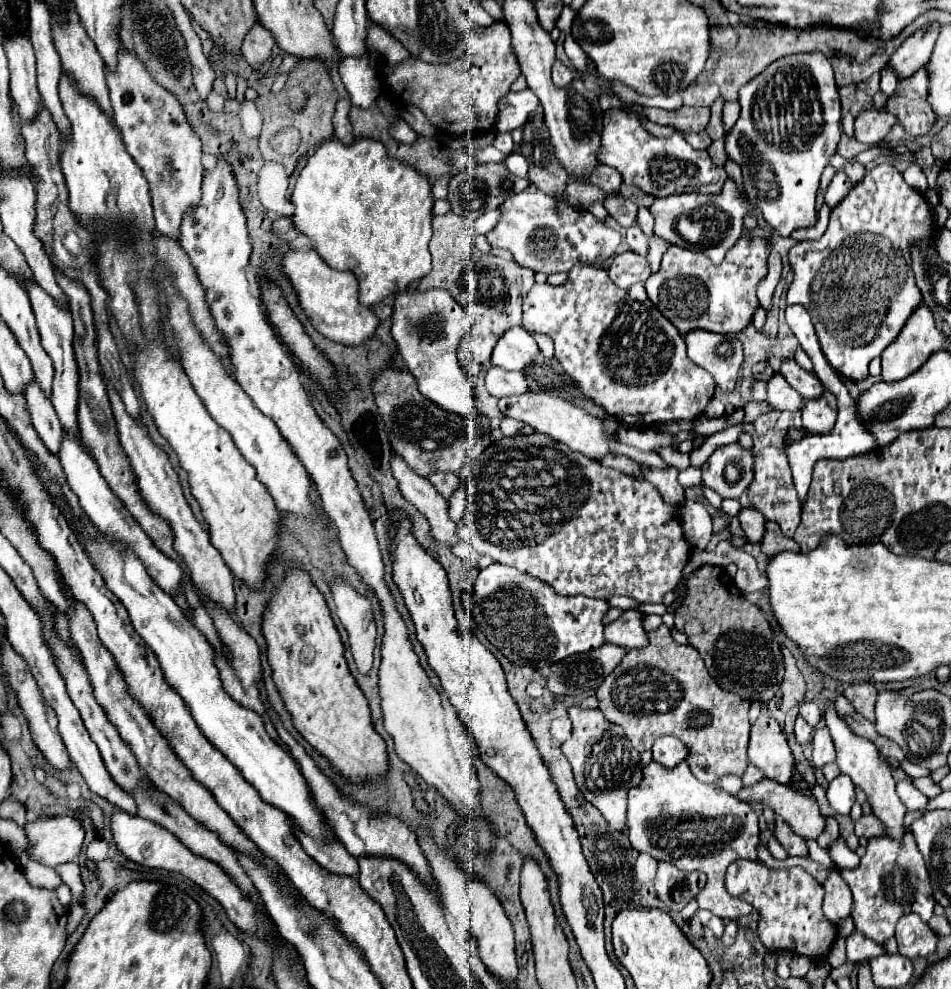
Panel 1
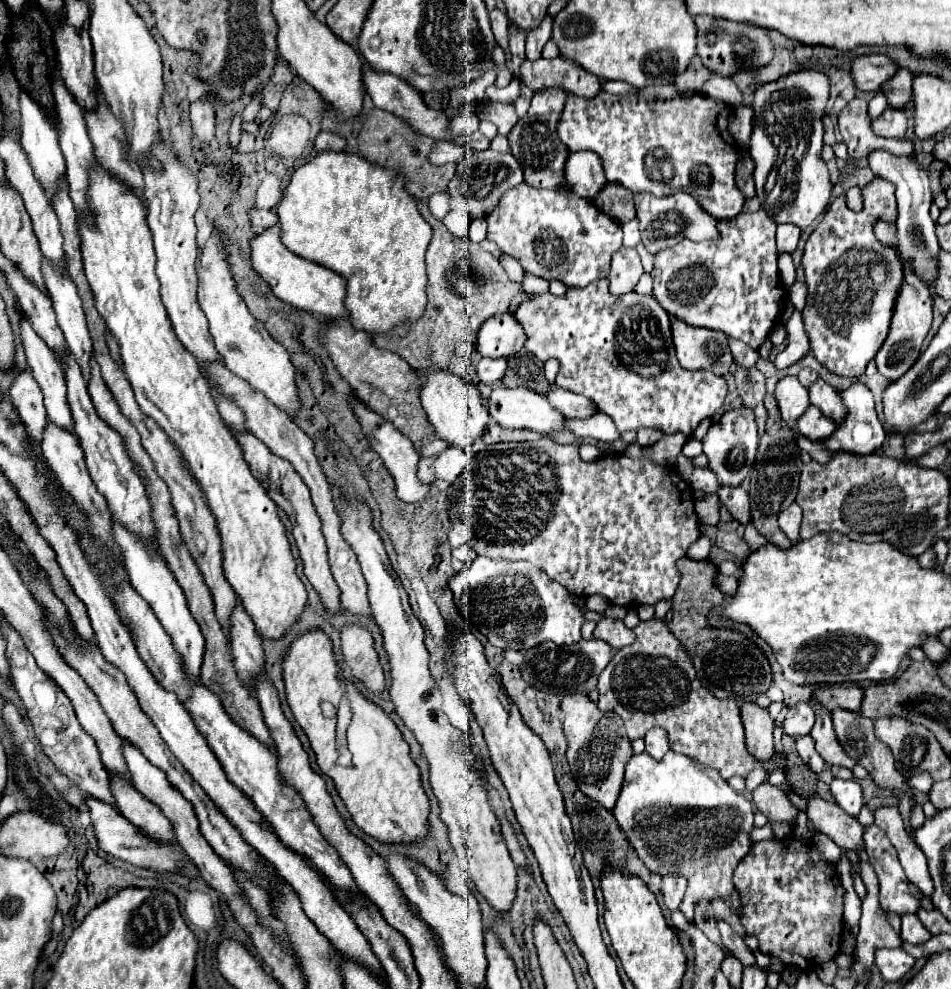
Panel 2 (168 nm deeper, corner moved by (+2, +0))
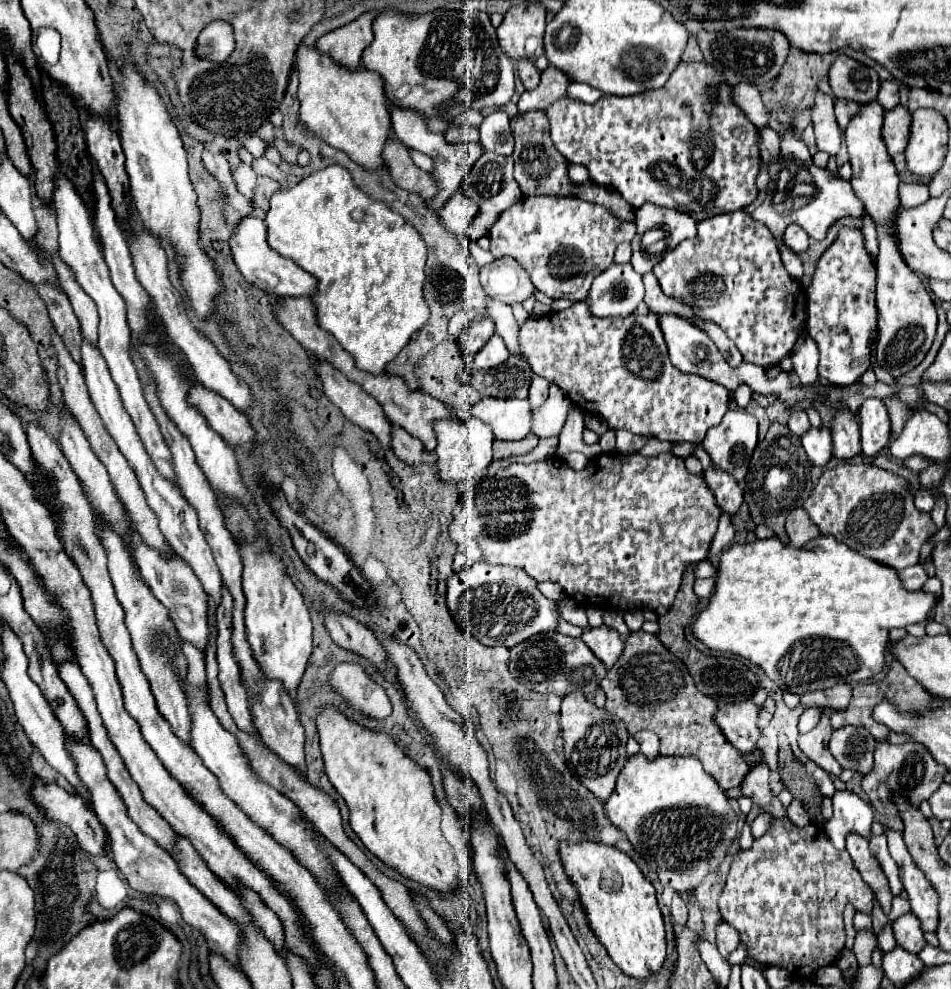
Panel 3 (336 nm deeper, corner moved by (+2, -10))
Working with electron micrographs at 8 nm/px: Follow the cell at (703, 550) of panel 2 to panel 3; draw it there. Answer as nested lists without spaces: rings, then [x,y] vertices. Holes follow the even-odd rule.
[[[722,513],[720,523],[718,523],[718,531],[716,531],[712,545],[710,545],[710,551],[708,551],[708,559],[712,559],[714,555],[720,555],[732,543],[732,537],[734,537],[734,527],[730,523],[730,515]]]

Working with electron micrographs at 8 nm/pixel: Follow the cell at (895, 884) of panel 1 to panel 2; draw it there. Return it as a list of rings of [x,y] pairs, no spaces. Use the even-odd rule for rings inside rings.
[[[870,825],[864,833],[864,843],[868,843],[870,863],[880,879],[882,909],[886,913],[894,911],[898,915],[916,913],[920,907],[922,891],[908,881],[896,857],[896,849],[888,841],[888,835],[878,825]]]

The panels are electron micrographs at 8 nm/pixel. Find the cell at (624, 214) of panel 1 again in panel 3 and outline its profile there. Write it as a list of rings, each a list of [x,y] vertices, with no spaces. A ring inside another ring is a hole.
[[[526,111],[516,115],[510,121],[510,129],[516,141],[514,147],[514,177],[522,189],[522,193],[528,195],[576,195],[584,201],[602,205],[602,207],[610,207],[614,205],[616,199],[616,217],[622,221],[634,221],[634,209],[628,207],[628,203],[624,203],[622,195],[618,191],[612,191],[608,187],[600,187],[600,185],[574,185],[568,179],[568,161],[564,159],[564,155],[560,155],[556,151],[556,147],[552,145],[550,139],[550,121],[546,111]]]

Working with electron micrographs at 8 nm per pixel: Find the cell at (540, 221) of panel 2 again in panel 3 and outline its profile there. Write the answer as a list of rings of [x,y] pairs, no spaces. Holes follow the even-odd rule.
[[[522,197],[508,207],[492,225],[490,253],[494,257],[514,257],[530,275],[538,291],[552,299],[584,301],[594,277],[614,261],[614,251],[622,241],[632,241],[634,223],[616,219],[608,209],[578,197]]]

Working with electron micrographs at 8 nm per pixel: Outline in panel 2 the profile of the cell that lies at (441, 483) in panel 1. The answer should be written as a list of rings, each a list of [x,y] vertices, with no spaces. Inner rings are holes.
[[[424,457],[418,461],[418,477],[422,479],[422,483],[434,481],[434,457]]]

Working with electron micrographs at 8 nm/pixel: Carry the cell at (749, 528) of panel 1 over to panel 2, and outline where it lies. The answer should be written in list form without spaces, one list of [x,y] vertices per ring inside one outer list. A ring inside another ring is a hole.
[[[720,485],[718,497],[722,505],[732,513],[734,519],[738,519],[742,525],[750,523],[750,503],[748,503],[748,493],[742,487],[726,487]]]

